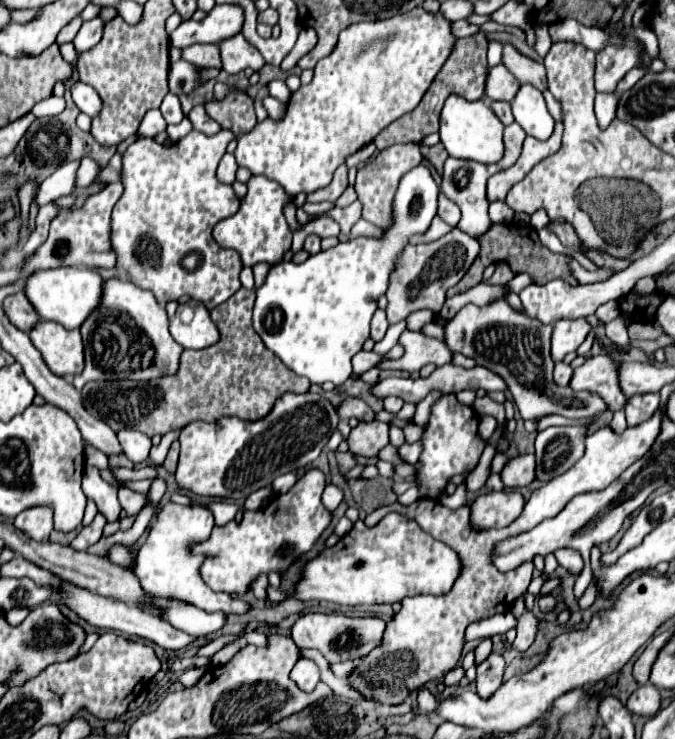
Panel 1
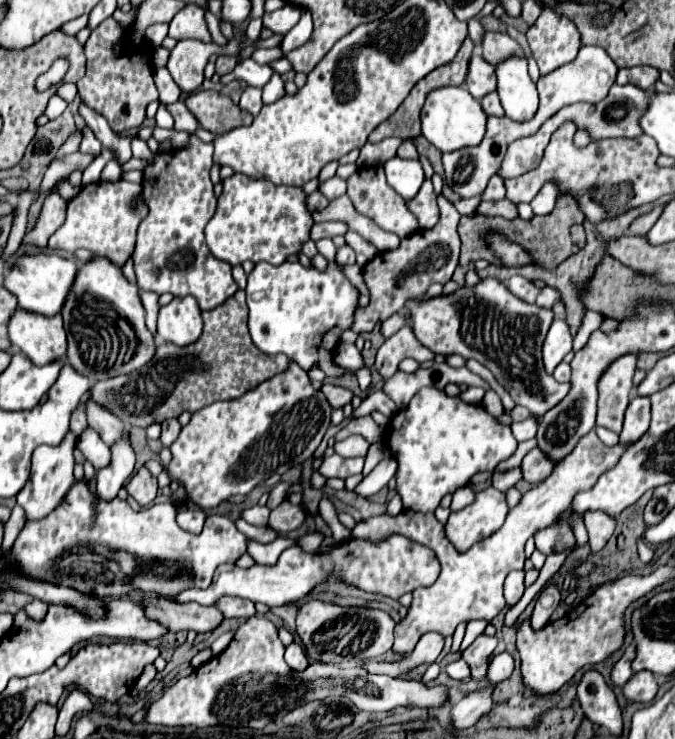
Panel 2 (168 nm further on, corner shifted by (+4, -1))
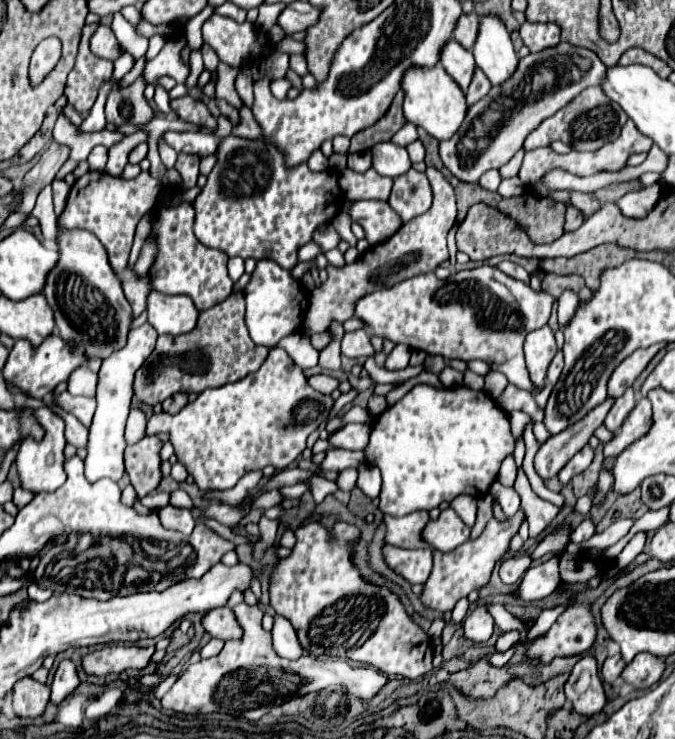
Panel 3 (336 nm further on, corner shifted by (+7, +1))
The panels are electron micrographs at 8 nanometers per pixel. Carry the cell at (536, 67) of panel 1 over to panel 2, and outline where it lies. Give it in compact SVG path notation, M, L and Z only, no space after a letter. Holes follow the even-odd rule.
M486 33L484 35L484 43L482 43L482 57L492 63L492 65L498 65L500 61L508 59L508 57L526 57L522 47L512 39L508 37L506 33Z

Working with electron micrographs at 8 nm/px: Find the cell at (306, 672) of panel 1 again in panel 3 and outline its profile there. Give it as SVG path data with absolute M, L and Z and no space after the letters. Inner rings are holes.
M275 615L271 635L273 635L273 649L277 651L277 655L285 659L299 659L303 655L303 649L297 643L295 629L283 615Z

